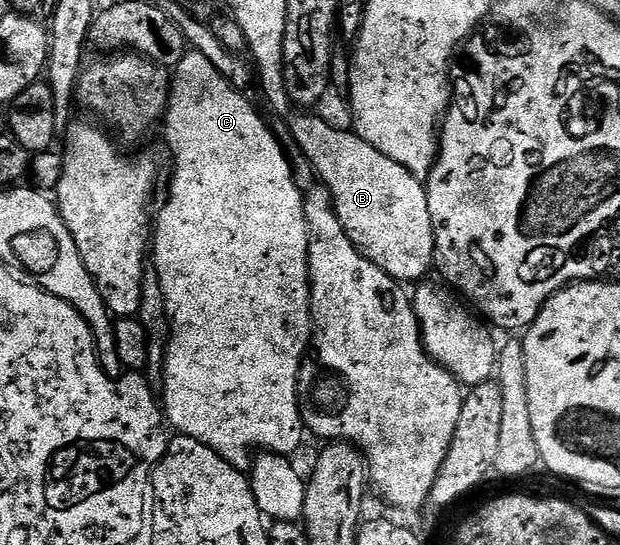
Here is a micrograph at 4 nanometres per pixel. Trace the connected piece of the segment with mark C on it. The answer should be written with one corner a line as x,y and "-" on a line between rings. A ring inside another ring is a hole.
191,51
183,57
178,66
173,69
175,75
175,82
170,82
169,96
165,102
165,121
167,117
167,149
171,152
171,194
167,197
167,202
159,209
159,218
154,218
153,221
153,260
156,265
157,273
160,276
161,291
164,293
164,307
166,309
166,316
169,322
169,336
166,338
166,366
165,372
162,375
161,387
163,387
163,401
161,397
161,405
165,410
165,417
167,421
171,421
179,432
185,436
191,437
193,440
200,441
213,450
215,453
220,453
229,464
234,465
236,469
243,471
248,468
249,456
247,452
256,445
256,450
267,450
280,455
291,455
291,452
299,445
299,429
301,430
301,414
299,411
299,366
305,356
305,343
310,342
312,330
309,328
311,325
311,314
309,312
309,285
305,280
305,269
302,264
299,265
295,261
287,261
280,269
263,269
259,273
259,277
243,278
243,240
247,237
247,205
253,212
267,213
270,209
295,209
295,211
302,210
303,207
303,193
295,185
295,179
291,171
291,162
287,160
287,154
284,146
281,144
280,138
276,137
271,131
271,126
265,120
259,118
259,113
253,106
247,102
248,98
239,90
235,89
232,85
224,79
217,71
217,67
213,67
213,63
209,63
209,59
205,59
205,55
201,55
198,51

